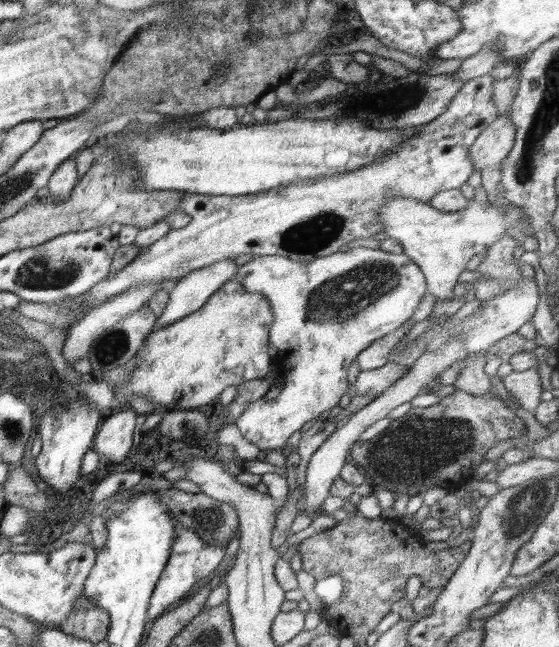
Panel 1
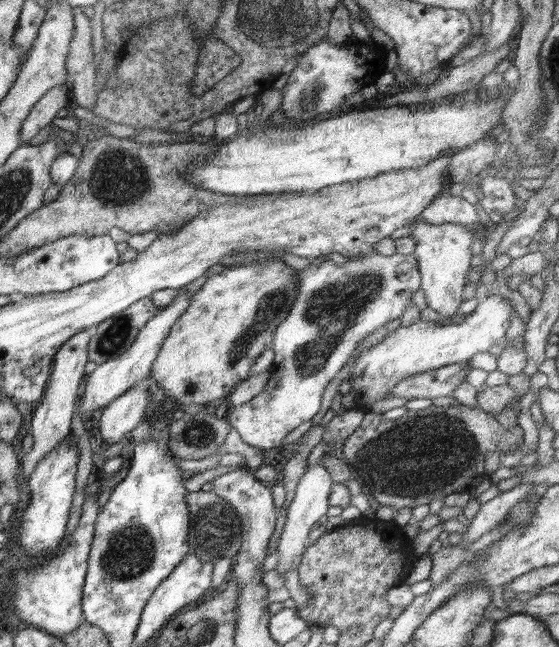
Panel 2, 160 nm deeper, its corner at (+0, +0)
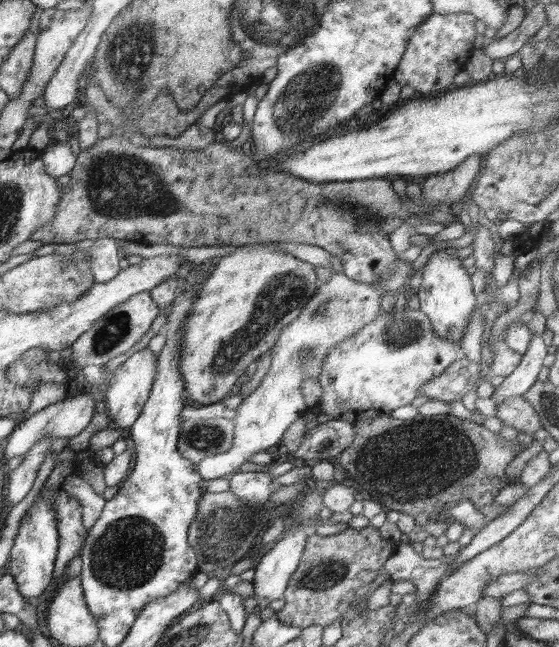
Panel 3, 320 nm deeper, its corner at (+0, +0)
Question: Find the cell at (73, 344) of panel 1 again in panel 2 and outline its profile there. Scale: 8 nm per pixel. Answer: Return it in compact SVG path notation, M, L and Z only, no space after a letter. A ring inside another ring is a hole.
M89 328L88 331L85 330L84 332L75 334L54 354L48 384L41 398L40 405L36 408L34 414L32 414L32 419L30 419L29 429L35 441L34 446L20 460L24 482L27 482L30 478L38 462L54 451L71 433L72 412L74 412L77 399L79 398L78 388L80 388L80 383L86 378L84 368L86 368L86 362L89 361L88 353L85 351L93 331L94 328Z

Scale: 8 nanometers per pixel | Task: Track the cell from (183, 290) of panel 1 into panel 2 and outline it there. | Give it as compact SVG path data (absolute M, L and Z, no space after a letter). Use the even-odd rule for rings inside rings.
M179 289L178 297L176 297L174 303L170 307L166 307L166 309L160 309L153 318L148 320L124 354L99 364L92 373L86 376L84 381L85 392L81 396L79 409L79 414L84 422L92 414L94 415L99 408L105 407L119 396L122 396L126 389L145 383L146 378L151 374L154 361L162 348L165 338L168 336L169 330L176 322L176 319L180 318L188 310L190 304L192 304L192 296L187 297L187 293Z

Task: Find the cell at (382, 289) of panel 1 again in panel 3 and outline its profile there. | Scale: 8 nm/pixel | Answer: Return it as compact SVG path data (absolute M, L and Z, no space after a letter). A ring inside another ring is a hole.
M397 260L395 268L381 278L381 286L373 286L356 282L343 272L333 271L330 279L318 287L316 295L306 303L300 315L282 329L276 344L270 350L272 360L269 371L259 386L244 397L237 407L233 448L222 454L206 456L197 464L202 480L206 482L214 478L229 477L240 471L240 466L254 454L276 450L281 444L282 434L309 408L302 395L302 381L305 378L317 379L328 351L336 343L356 334L357 330L372 322L378 314L382 314L381 297L386 293L400 296L399 289L412 273L412 264Z

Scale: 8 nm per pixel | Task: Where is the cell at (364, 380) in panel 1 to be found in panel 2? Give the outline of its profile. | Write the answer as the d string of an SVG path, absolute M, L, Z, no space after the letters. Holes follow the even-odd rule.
M466 361L442 366L431 372L423 372L401 380L387 392L387 398L400 397L406 400L442 398L452 396L470 372Z

